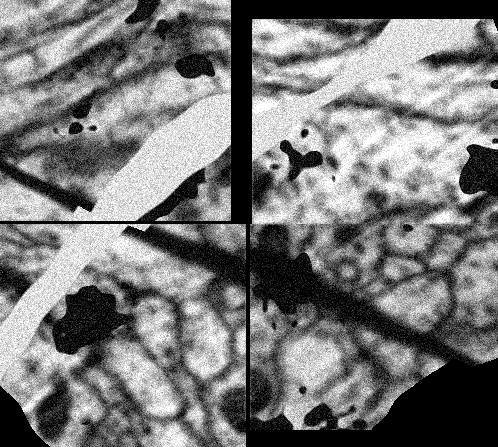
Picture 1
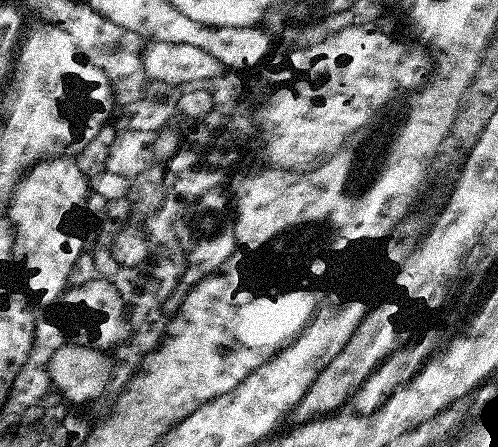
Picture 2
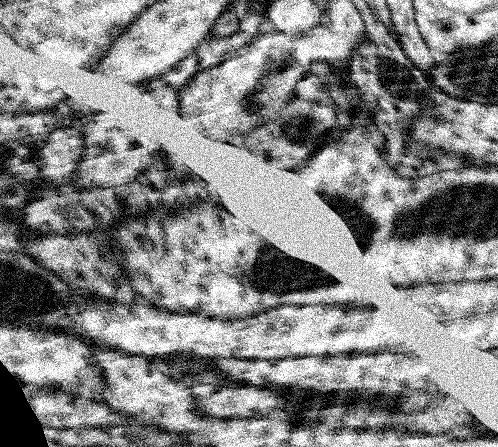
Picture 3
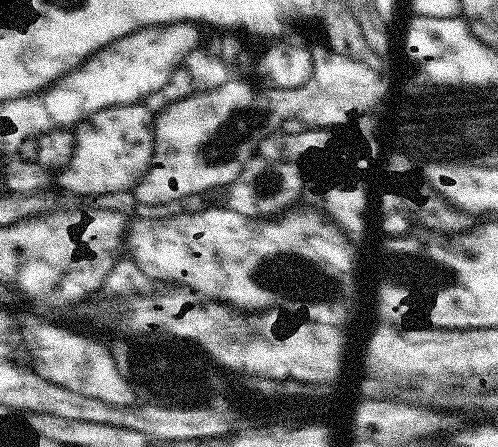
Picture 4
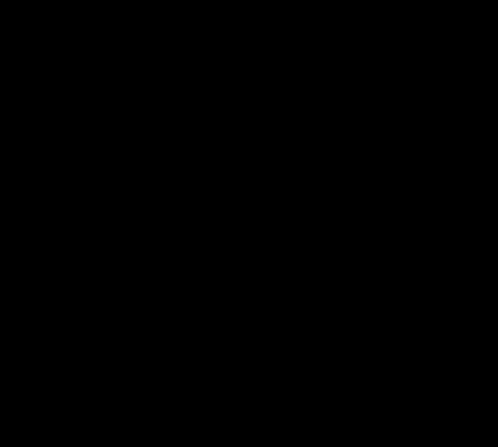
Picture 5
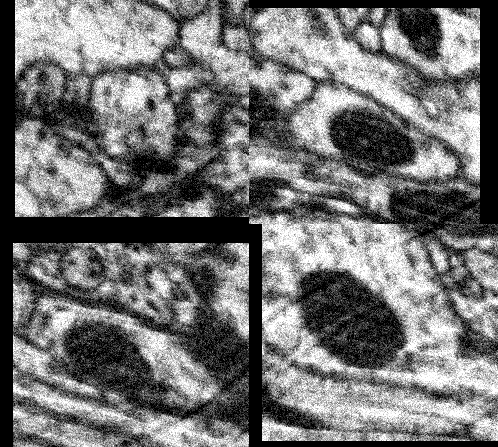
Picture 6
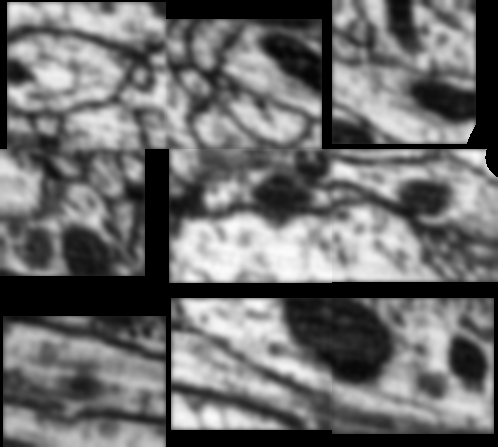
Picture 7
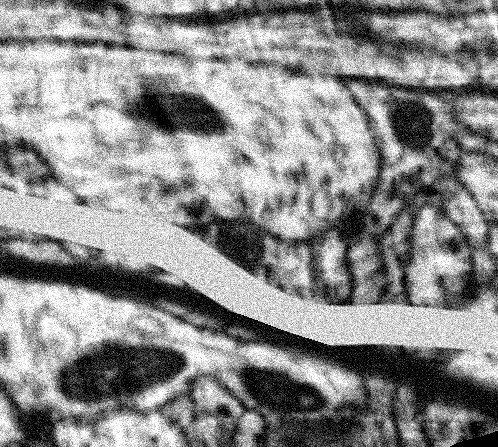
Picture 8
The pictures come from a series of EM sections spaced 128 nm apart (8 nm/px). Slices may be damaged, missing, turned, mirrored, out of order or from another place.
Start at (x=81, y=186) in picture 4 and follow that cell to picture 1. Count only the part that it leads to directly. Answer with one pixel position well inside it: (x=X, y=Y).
(x=410, y=236)

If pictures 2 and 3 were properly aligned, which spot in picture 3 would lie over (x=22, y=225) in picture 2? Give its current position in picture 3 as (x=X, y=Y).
(x=163, y=0)

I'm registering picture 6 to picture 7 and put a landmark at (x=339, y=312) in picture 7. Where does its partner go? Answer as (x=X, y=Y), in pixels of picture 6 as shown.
(x=362, y=302)

